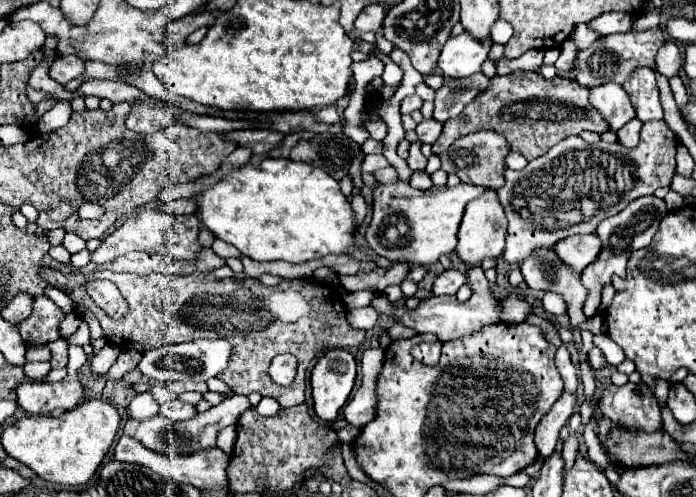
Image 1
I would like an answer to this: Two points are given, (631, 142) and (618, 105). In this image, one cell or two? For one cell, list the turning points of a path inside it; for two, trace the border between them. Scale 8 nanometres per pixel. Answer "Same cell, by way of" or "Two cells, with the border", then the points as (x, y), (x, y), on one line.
Two cells, with the border (616, 131), (620, 130), (622, 126), (625, 126), (626, 124), (628, 124), (628, 122), (631, 122), (634, 118), (637, 117)

